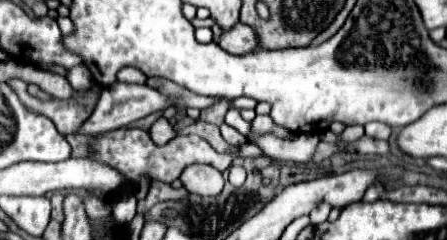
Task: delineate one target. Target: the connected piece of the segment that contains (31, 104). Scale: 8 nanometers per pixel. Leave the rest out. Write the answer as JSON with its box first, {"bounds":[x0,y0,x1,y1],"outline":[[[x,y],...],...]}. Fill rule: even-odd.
{"bounds":[21,84,101,134],"outline":[[[95,84],[91,90],[87,90],[79,96],[73,96],[69,100],[51,98],[47,102],[41,102],[27,94],[25,98],[21,98],[21,102],[27,108],[33,108],[35,112],[49,116],[51,122],[55,124],[55,128],[59,130],[59,134],[71,134],[71,132],[75,132],[75,128],[79,128],[91,116],[93,108],[97,104],[99,92],[101,92],[101,86]]]}

